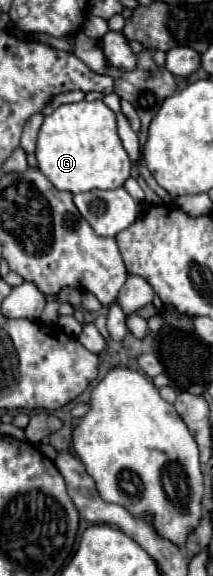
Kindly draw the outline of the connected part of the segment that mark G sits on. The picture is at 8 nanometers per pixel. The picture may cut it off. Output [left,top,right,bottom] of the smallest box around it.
[37,100,131,194]

